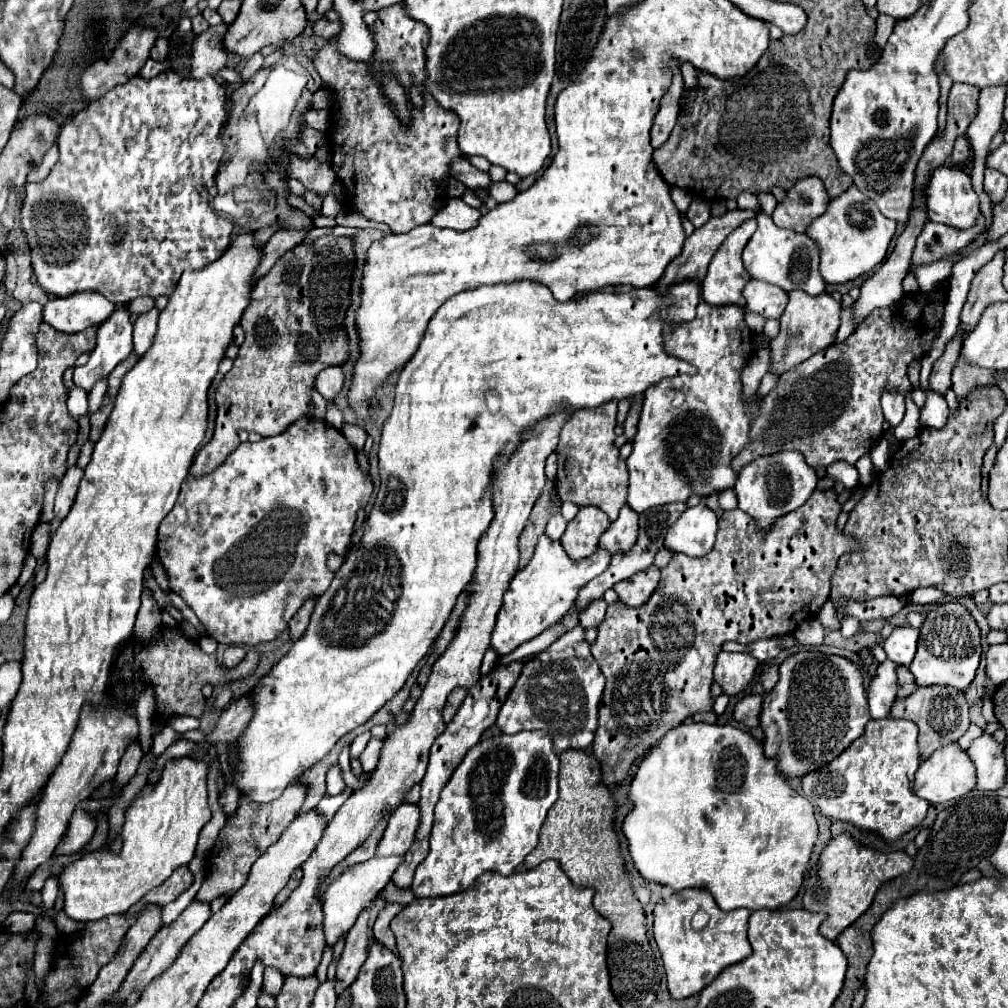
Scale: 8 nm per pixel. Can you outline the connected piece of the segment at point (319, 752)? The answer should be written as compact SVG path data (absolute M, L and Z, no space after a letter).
M513 282L513 284L495 284L495 286L481 286L475 290L461 292L459 296L453 296L449 302L445 302L439 312L429 322L429 328L421 340L419 350L407 362L407 366L401 370L397 388L395 388L395 406L391 416L387 418L383 426L383 438L379 444L379 476L381 486L373 504L373 510L369 512L365 520L365 532L359 544L355 544L343 566L335 572L335 578L325 594L317 600L317 606L311 614L311 622L307 626L307 632L291 646L291 650L271 668L267 676L261 678L261 682L253 688L253 704L255 704L255 716L243 736L237 740L239 748L239 772L241 778L237 778L241 792L247 792L255 802L271 802L281 796L281 792L297 780L307 768L311 768L317 760L321 760L329 750L335 746L339 738L355 730L357 726L365 724L387 700L391 700L405 684L409 674L415 670L415 666L427 656L433 640L445 626L457 596L461 594L463 586L467 584L467 578L471 578L471 570L475 570L475 542L479 540L479 534L487 528L487 522L491 522L491 490L487 490L487 482L491 482L491 458L499 454L499 450L513 450L519 434L531 426L537 418L545 418L551 412L557 410L577 410L577 408L597 408L603 402L609 400L623 400L633 398L637 394L643 394L647 386L659 382L661 378L679 376L679 374L695 374L695 366L669 356L661 346L661 328L663 322L681 322L695 318L695 310L699 304L699 286L695 282L683 282L669 290L669 296L661 296L651 288L643 290L631 290L625 294L605 294L605 292L589 292L577 298L571 298L567 302L553 300L547 286L539 286L537 282Z

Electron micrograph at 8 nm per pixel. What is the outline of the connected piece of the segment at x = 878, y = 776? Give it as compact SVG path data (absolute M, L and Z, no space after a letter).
M891 716L883 720L871 720L863 738L857 738L839 758L835 758L835 762L803 776L803 794L827 818L847 820L861 830L877 832L885 840L897 840L901 834L921 824L929 808L929 802L913 792L913 776L919 762L921 758L917 748L917 726L913 722L895 720Z

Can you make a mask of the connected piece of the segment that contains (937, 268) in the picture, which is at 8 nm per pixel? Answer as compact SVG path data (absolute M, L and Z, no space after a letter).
M946 258L929 265L922 265L915 269L910 269L909 273L915 276L922 292L929 292L937 282L950 277L952 266L952 258Z

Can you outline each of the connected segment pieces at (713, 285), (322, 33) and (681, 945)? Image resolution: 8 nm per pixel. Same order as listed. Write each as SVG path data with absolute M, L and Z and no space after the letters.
M751 218L751 220L745 220L739 228L735 228L727 238L725 242L719 246L719 250L715 252L711 264L709 264L709 272L701 284L701 296L705 298L705 302L713 304L713 306L723 306L723 304L743 304L743 296L741 296L741 290L743 286L749 282L749 274L741 262L741 250L743 246L747 244L747 240L751 238L751 234L755 232L757 228L757 220Z
M315 22L313 24L313 36L315 38L329 40L329 38L337 36L339 30L341 30L341 24L337 24L337 22Z
M697 888L675 892L671 898L661 900L655 906L653 936L661 952L671 998L683 1000L687 996L699 994L723 968L751 956L751 944L747 940L749 914L751 912L743 908L723 912L711 894Z

